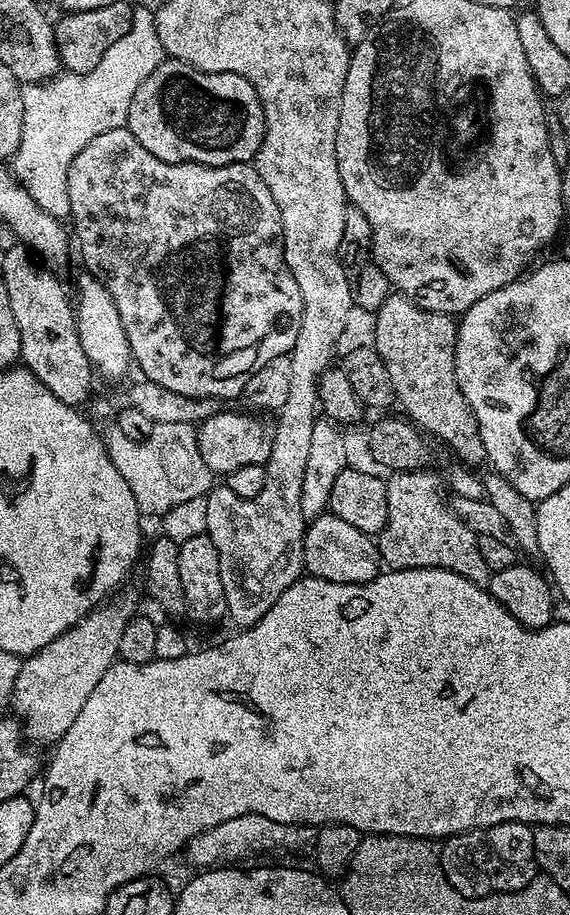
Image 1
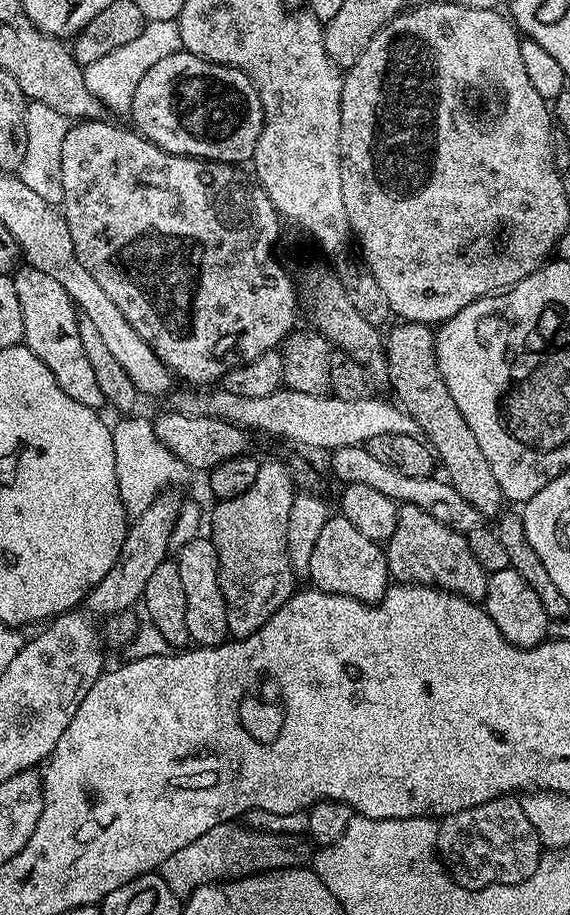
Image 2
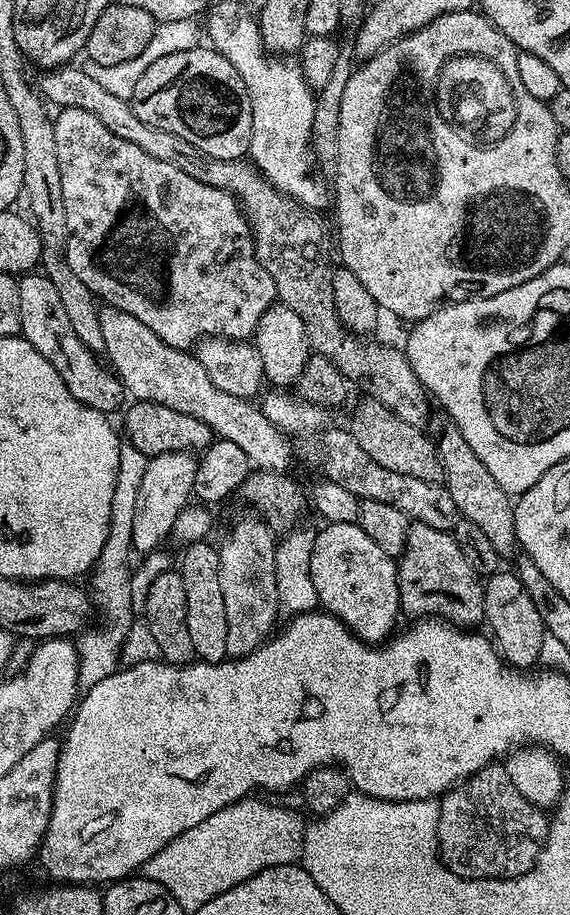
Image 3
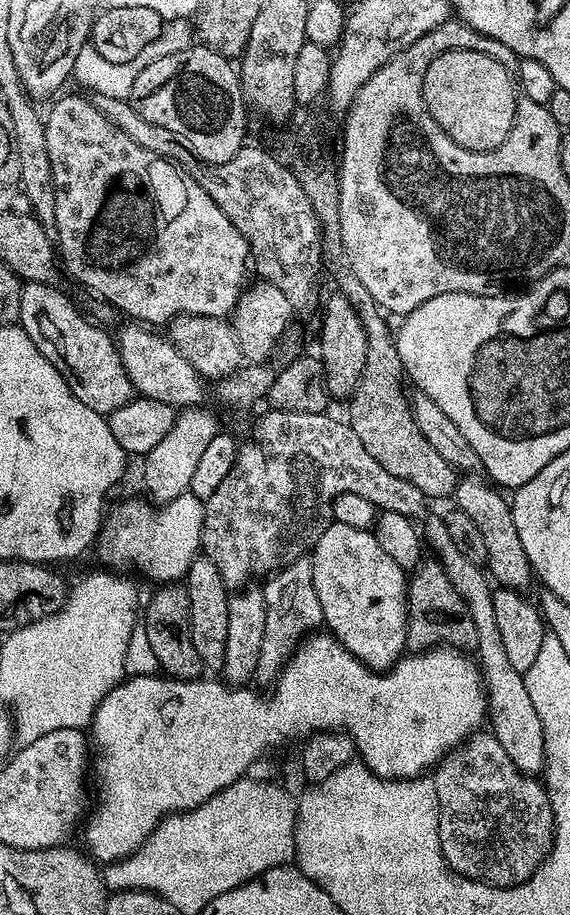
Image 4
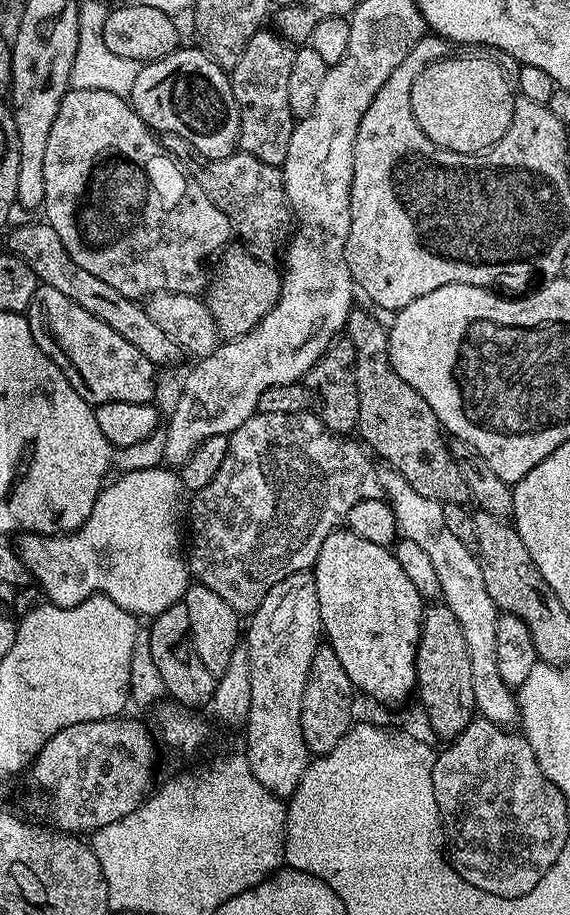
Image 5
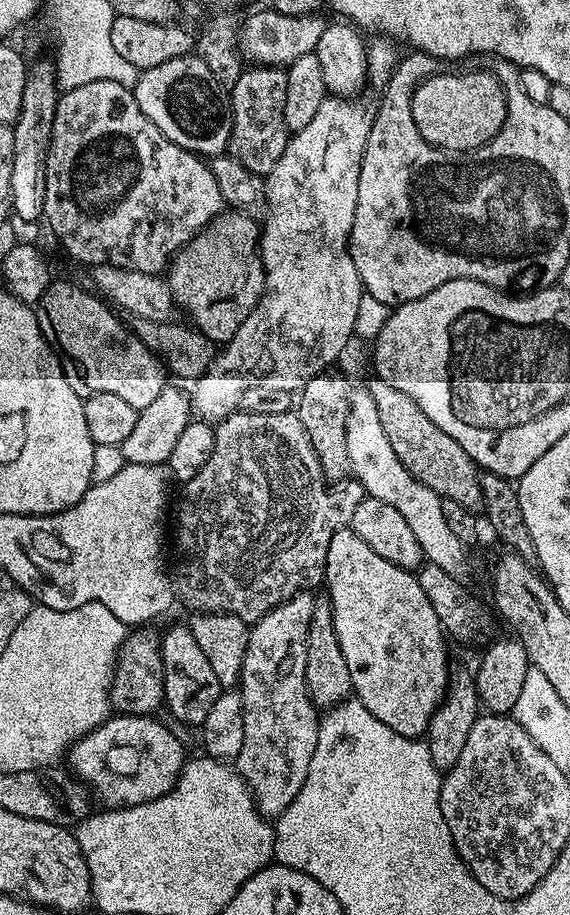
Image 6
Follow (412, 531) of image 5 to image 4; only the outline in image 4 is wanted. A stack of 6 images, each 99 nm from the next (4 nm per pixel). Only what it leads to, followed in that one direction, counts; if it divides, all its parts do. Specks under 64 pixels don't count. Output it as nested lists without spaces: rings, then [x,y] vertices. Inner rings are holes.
[[[439,515],[437,517],[430,516],[423,521],[425,524],[422,524],[423,539],[426,541],[427,547],[429,544],[437,552],[433,553],[444,567],[448,581],[466,602],[466,606],[470,610],[470,618],[474,618],[474,630],[476,631],[474,652],[478,657],[480,675],[484,678],[488,701],[487,715],[490,717],[490,724],[492,720],[491,735],[498,738],[502,750],[506,750],[506,754],[510,754],[510,762],[514,762],[514,766],[518,766],[520,772],[525,774],[543,773],[544,727],[542,718],[538,718],[538,710],[534,710],[534,702],[530,702],[530,694],[526,694],[523,672],[514,670],[514,666],[510,666],[502,642],[502,634],[498,630],[498,618],[494,618],[493,585],[484,568],[474,566],[474,562],[469,562],[467,558],[462,558],[462,554],[458,554],[458,546],[454,546],[443,519]]]

